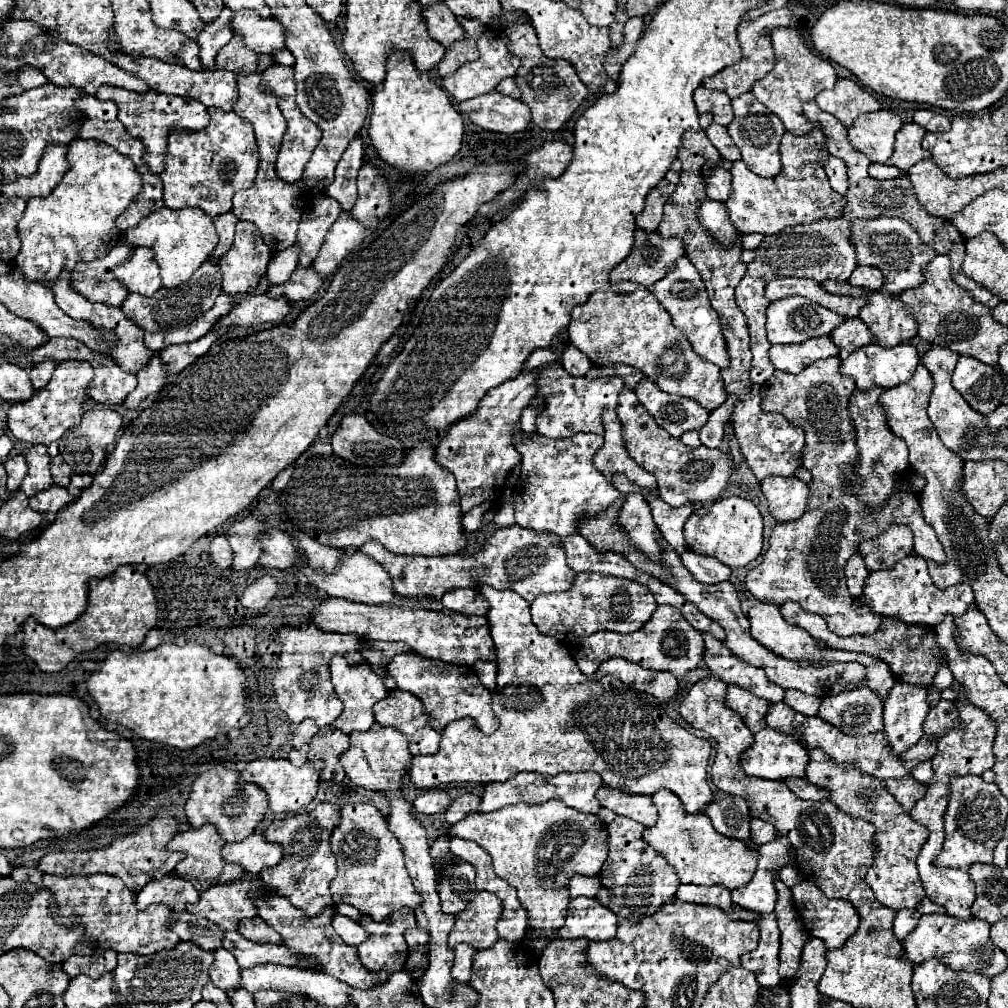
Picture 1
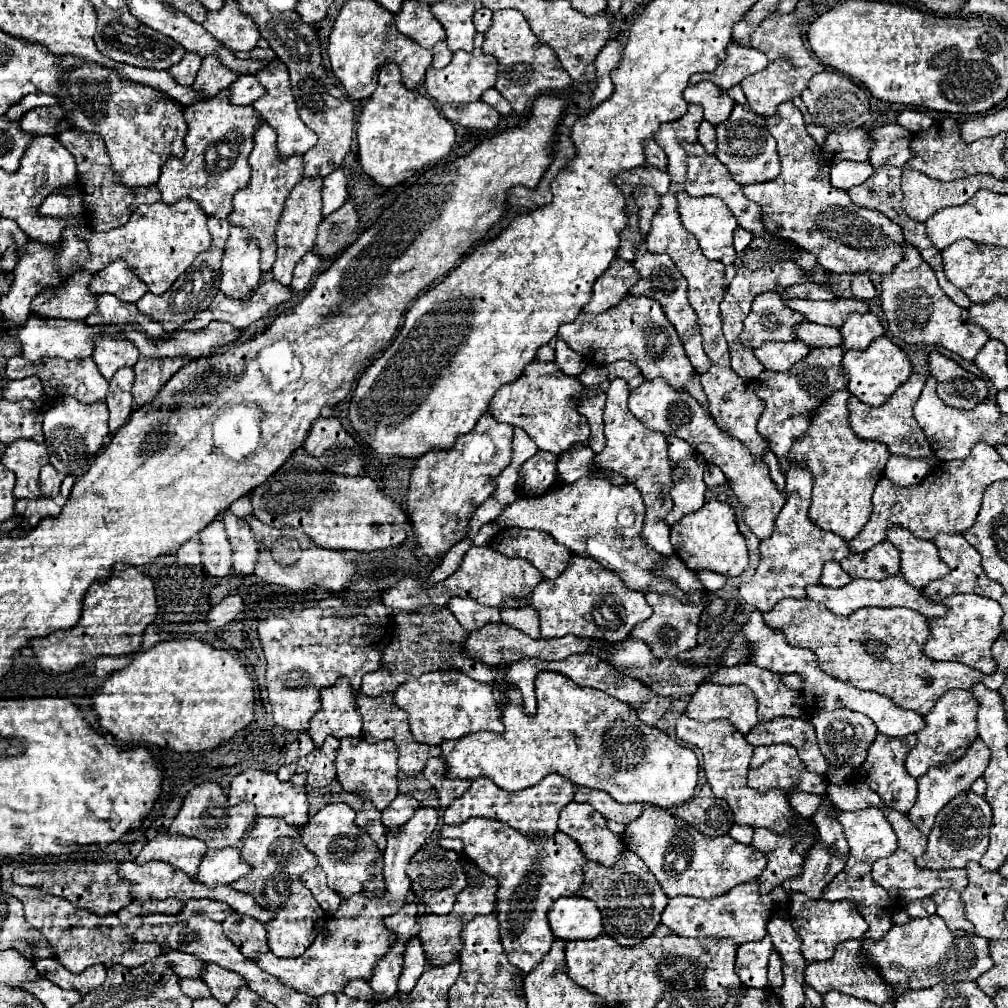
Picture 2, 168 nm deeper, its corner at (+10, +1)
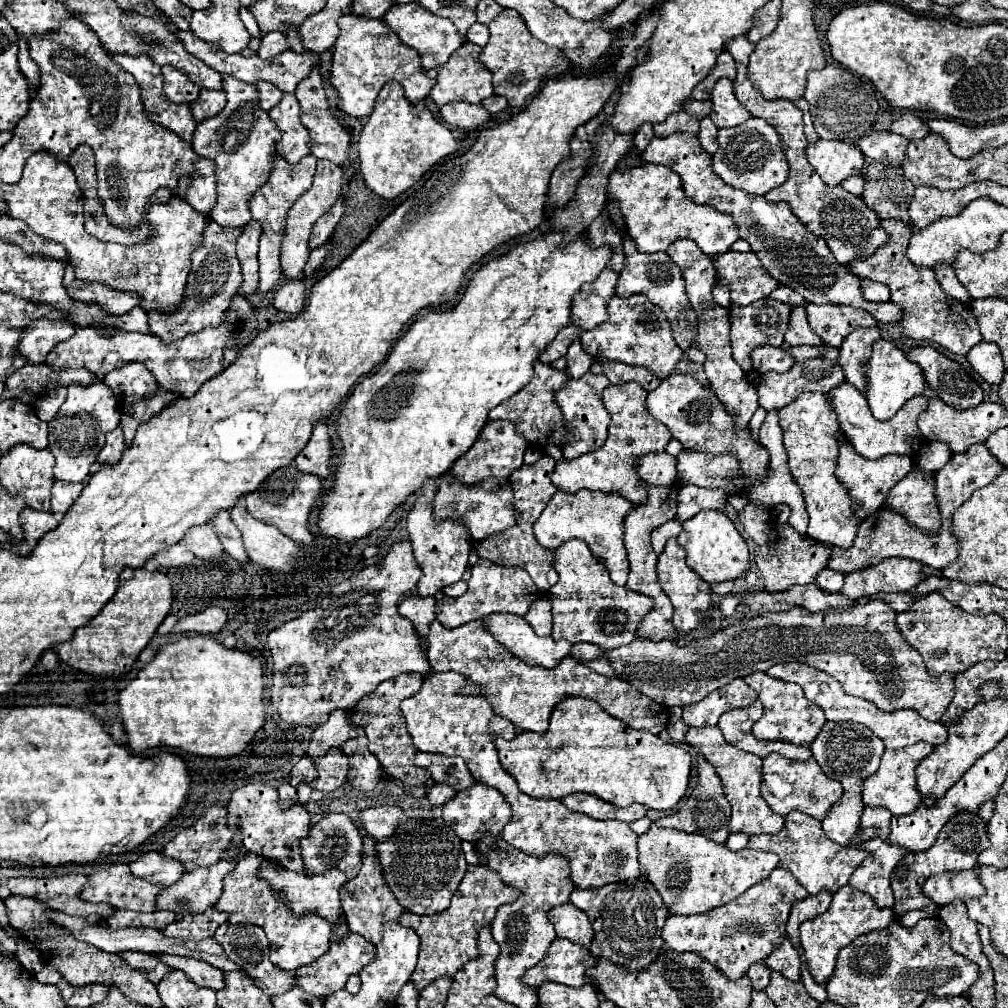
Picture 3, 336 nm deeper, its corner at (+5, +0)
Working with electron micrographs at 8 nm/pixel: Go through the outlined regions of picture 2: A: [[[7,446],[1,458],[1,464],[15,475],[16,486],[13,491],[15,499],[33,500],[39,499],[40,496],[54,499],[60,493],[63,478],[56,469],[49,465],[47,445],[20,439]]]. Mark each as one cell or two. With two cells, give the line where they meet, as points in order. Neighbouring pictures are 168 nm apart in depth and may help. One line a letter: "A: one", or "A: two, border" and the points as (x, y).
A: two, border (48, 464), (39, 471), (38, 478), (41, 495)

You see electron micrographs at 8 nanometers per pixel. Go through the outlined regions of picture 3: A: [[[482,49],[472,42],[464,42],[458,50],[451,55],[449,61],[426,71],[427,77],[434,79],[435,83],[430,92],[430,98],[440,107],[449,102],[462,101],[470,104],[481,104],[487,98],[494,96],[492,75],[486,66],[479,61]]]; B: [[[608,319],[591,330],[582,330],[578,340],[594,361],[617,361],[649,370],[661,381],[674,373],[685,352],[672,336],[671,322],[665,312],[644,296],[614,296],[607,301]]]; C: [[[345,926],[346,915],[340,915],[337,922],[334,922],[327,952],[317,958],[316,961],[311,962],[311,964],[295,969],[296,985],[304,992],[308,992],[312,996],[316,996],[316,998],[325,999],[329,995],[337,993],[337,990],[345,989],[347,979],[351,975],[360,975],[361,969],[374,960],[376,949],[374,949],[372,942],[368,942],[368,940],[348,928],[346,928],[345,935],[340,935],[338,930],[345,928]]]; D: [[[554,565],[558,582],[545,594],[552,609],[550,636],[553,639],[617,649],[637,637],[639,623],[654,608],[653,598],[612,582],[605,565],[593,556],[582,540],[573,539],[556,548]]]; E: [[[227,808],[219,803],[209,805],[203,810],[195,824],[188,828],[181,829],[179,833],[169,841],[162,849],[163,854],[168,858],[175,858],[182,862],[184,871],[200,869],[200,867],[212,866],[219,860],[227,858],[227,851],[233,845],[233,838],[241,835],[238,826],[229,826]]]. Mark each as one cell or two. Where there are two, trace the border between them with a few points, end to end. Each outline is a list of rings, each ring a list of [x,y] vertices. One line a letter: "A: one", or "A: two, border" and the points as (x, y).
A: one
B: one
C: one
D: one
E: one

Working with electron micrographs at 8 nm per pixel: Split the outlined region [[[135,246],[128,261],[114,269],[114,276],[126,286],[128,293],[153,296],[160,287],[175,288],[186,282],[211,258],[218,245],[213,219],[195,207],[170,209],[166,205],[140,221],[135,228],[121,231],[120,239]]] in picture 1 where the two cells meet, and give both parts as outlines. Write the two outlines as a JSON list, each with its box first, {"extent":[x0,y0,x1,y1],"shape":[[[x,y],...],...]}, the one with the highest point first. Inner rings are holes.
[{"extent":[119,205,219,288],"shape":[[[165,205],[140,221],[135,228],[121,231],[119,240],[135,247],[154,249],[160,266],[161,287],[175,288],[189,280],[194,272],[211,258],[214,248],[218,245],[219,236],[213,219],[207,217],[203,210],[195,207],[170,209]]]},{"extent":[114,247,161,297],"shape":[[[135,247],[128,261],[114,269],[114,276],[126,286],[128,293],[150,297],[161,287],[160,266],[155,258],[154,249],[149,247]]]}]

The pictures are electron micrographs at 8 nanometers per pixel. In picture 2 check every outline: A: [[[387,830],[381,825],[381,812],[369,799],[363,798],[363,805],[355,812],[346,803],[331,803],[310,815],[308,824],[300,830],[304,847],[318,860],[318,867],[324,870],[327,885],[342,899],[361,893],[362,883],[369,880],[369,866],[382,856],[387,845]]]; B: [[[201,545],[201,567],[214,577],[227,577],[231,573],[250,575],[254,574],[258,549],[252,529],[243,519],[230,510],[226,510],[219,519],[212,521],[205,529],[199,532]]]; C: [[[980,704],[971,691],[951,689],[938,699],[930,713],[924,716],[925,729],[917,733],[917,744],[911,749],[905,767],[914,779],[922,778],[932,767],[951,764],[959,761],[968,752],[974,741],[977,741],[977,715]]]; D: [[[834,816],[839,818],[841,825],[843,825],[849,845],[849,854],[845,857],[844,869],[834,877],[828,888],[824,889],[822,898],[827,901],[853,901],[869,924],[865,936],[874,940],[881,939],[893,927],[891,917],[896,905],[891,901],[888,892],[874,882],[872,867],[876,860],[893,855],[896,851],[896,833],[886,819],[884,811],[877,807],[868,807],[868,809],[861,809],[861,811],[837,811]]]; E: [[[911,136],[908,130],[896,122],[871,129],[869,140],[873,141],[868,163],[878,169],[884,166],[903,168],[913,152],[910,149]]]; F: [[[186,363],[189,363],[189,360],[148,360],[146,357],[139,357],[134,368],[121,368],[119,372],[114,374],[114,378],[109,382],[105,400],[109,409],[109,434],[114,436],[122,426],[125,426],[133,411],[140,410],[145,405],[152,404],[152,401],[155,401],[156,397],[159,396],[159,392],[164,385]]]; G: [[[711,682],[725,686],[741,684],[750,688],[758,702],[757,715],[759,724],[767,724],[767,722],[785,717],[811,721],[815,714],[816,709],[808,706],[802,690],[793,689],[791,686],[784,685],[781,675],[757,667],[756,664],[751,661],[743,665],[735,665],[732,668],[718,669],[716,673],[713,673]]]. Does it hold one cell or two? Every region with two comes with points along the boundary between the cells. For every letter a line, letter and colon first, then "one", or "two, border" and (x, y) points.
A: two, border (356, 812), (353, 822), (372, 839), (375, 848), (381, 853)
B: two, border (219, 517), (223, 522), (224, 532), (231, 548), (232, 572)
C: one
D: one
E: one
F: two, border (133, 368), (134, 377), (131, 385), (132, 400), (130, 403), (132, 411)
G: one

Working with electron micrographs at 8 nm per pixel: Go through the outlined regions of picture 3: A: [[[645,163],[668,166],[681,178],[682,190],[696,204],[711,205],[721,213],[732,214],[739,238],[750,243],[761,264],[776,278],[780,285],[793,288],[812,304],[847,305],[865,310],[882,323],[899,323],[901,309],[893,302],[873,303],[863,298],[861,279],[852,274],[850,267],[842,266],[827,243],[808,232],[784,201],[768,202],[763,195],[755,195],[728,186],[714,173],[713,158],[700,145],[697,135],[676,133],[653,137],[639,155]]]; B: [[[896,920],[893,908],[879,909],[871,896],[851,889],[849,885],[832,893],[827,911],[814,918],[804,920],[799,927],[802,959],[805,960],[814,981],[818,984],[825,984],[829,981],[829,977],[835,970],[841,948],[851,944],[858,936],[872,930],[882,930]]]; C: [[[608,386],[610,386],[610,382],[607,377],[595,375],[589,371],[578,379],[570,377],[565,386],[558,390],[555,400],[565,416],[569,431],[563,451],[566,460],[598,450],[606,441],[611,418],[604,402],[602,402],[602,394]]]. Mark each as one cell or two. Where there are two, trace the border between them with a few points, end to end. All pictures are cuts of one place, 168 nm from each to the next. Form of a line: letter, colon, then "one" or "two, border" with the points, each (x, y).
A: one
B: one
C: one

